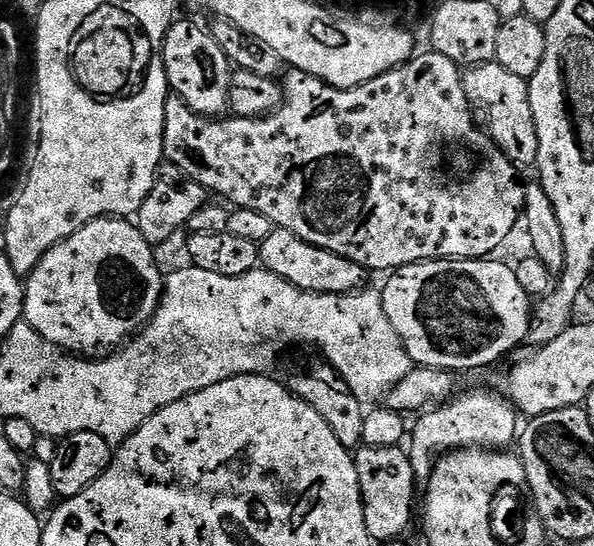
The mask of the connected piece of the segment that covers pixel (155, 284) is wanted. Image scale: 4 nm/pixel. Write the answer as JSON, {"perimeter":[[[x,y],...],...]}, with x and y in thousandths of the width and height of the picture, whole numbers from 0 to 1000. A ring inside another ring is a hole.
{"perimeter":[[[187,397],[153,405],[109,441],[99,441],[89,456],[77,460],[66,485],[44,507],[39,586],[79,625],[123,650],[167,658],[200,641],[254,588],[276,542],[279,507],[274,498],[269,502],[269,493],[263,487],[258,451],[227,438],[204,463],[189,463],[189,427],[219,432],[226,427],[224,407]]]}

